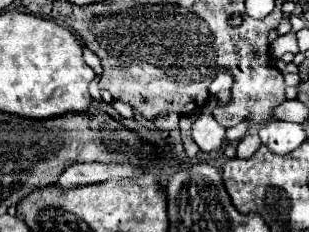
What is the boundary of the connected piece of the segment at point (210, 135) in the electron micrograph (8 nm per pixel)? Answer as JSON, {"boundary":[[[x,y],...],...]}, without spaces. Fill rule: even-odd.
{"boundary":[[[201,111],[197,121],[191,127],[191,137],[199,145],[201,151],[217,151],[225,145],[225,133],[227,129],[215,121],[211,113]]]}

